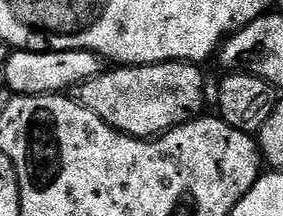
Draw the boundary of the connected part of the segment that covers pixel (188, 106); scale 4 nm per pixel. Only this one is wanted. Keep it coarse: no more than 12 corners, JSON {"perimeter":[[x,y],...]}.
{"perimeter":[[196,64],[114,66],[72,98],[149,140],[203,115]]}

